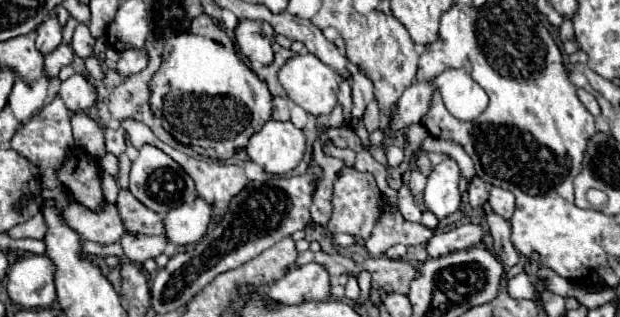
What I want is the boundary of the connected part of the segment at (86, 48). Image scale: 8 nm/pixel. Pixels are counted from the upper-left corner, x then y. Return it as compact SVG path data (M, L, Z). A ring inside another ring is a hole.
M79 24L75 28L73 40L71 40L71 50L79 56L79 58L89 58L93 54L93 44L95 40L89 34L89 28L85 24Z

